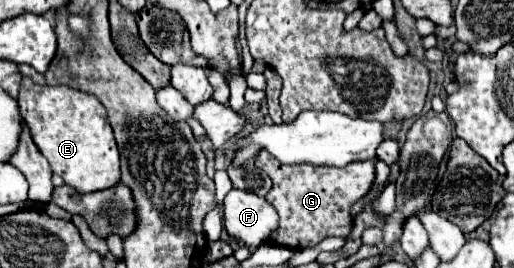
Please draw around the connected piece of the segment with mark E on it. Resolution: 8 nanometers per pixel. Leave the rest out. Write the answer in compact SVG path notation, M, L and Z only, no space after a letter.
M30 78L20 84L18 106L22 118L30 126L32 140L50 162L54 174L80 194L106 190L118 184L120 154L106 116L106 108L92 94L70 86L38 86Z

